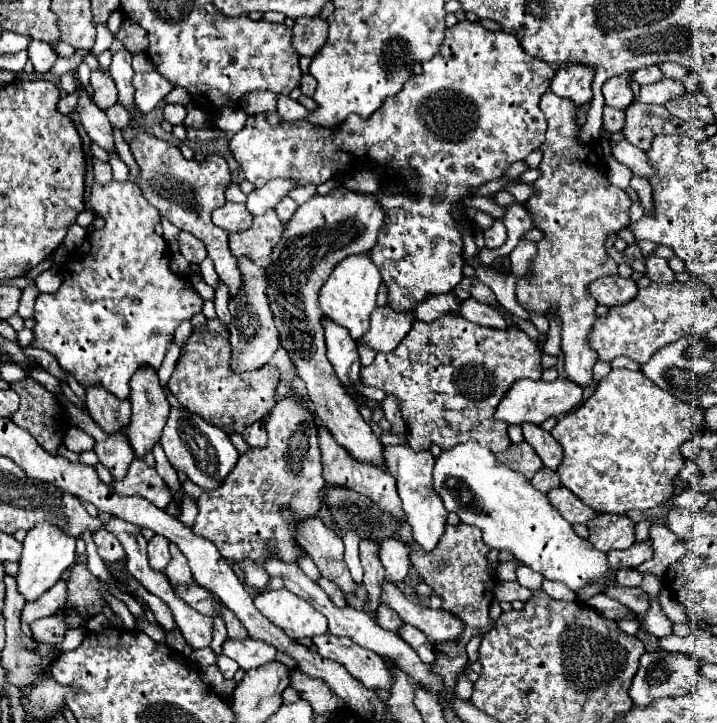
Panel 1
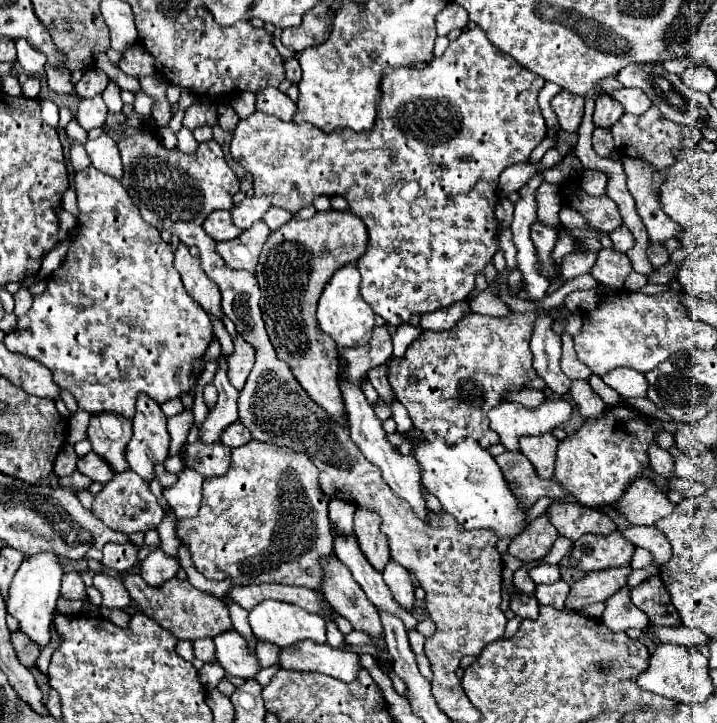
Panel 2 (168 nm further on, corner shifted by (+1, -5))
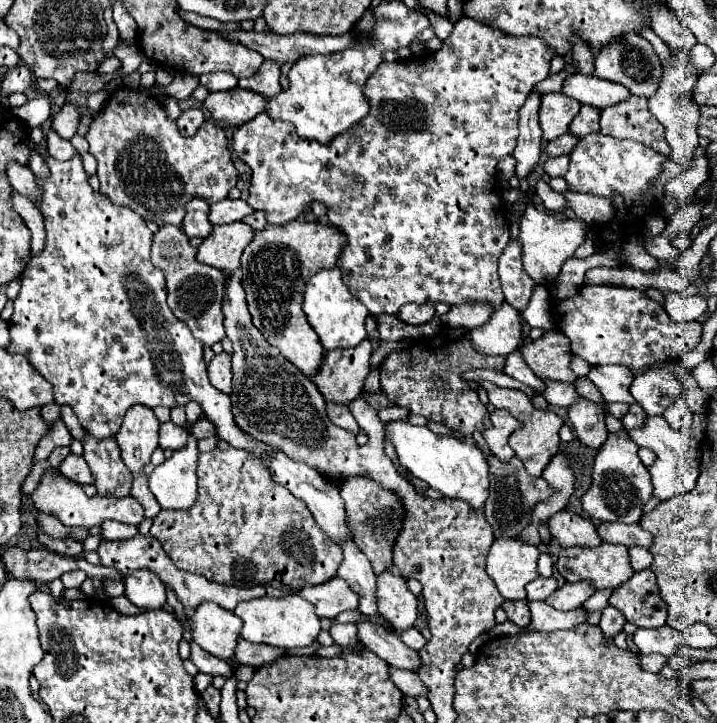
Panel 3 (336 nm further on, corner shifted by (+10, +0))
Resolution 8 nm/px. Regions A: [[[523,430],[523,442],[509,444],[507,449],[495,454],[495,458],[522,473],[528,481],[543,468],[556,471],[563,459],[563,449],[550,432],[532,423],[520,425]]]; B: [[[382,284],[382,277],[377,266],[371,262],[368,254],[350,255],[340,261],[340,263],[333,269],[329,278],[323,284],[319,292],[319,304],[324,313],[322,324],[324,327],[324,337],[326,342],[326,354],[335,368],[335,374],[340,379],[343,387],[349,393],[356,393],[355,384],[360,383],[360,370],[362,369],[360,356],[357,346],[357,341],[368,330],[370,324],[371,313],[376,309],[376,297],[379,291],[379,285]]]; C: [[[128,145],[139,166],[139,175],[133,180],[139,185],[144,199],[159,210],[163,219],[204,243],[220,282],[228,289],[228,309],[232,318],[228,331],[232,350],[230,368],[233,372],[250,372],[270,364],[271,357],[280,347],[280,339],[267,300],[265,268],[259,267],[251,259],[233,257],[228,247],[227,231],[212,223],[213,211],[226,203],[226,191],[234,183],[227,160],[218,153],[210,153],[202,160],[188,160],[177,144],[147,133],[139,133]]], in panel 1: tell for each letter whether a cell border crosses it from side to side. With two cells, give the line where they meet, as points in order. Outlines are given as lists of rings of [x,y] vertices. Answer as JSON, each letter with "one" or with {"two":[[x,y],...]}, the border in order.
{"A":{"two":[[524,439],[538,456],[544,467]]},"B":{"two":[[324,317],[327,316],[344,327],[356,342]]},"C":{"two":[[238,258],[237,264],[242,275],[242,286],[240,292],[230,299]]}}

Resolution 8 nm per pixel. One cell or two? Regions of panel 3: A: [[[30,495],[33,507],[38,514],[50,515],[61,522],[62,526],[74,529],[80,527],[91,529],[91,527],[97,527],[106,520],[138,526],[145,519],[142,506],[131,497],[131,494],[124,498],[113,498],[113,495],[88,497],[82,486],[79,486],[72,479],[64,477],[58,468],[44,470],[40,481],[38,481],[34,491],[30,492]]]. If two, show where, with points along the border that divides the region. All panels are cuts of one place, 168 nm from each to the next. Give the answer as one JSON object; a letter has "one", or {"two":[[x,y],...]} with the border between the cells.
{"A":"one"}

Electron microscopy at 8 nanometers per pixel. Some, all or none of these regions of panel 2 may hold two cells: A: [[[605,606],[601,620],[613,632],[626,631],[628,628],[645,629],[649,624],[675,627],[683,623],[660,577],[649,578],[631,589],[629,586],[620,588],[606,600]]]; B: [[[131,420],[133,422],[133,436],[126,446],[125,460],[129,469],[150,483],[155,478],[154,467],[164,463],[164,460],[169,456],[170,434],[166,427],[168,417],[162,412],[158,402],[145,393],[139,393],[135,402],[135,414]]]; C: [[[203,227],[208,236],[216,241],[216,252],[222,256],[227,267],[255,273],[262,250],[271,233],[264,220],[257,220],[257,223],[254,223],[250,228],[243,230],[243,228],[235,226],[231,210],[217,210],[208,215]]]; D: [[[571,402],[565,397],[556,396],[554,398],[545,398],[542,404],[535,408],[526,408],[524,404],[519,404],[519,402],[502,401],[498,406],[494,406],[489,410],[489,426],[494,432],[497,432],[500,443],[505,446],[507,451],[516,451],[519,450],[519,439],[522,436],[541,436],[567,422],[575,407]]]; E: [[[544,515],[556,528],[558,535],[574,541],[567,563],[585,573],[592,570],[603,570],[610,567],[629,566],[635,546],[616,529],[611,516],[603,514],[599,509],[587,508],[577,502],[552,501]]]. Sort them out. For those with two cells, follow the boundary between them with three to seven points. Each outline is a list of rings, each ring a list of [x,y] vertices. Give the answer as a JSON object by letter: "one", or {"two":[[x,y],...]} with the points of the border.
{"A":{"two":[[631,589],[630,600],[647,616],[649,623]]},"B":"one","C":{"two":[[243,230],[232,239],[216,242]]},"D":"one","E":{"two":[[616,529],[608,534],[589,532],[581,535],[574,541]]}}

